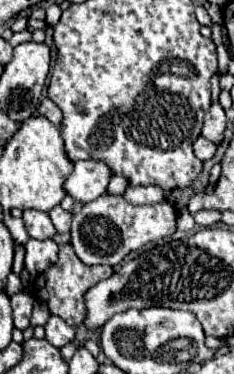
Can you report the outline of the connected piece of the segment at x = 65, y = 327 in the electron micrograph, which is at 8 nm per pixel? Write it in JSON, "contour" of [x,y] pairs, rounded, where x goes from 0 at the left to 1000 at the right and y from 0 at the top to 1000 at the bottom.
{"contour":[[[218,845],[192,866],[192,882],[201,882],[201,909],[235,930],[269,930],[278,920],[321,909],[321,882],[278,856],[261,856],[252,845]]]}

